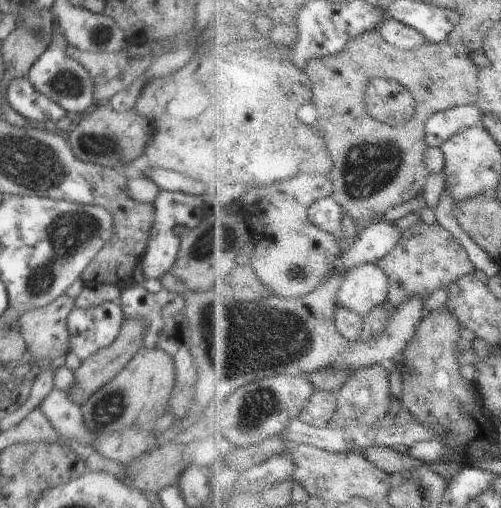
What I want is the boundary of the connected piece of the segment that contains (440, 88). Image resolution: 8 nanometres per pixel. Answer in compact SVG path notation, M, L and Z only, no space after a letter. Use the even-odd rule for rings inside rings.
M365 32L362 36L356 38L348 45L348 48L341 52L340 54L329 56L328 58L317 58L310 61L308 64L308 68L306 68L310 78L312 78L314 82L314 92L313 92L313 104L318 106L320 110L318 110L319 115L317 121L314 123L315 127L326 136L326 144L328 144L329 155L332 160L331 165L328 168L328 176L334 182L335 190L332 194L332 197L348 212L351 218L356 220L356 222L362 222L363 219L370 219L370 226L374 226L372 222L372 218L376 218L380 214L386 214L388 210L392 210L392 208L396 208L396 206L400 206L400 204L406 204L408 200L419 199L423 193L423 188L425 184L428 184L428 176L430 176L430 172L428 171L428 166L426 166L426 154L428 154L428 150L430 150L430 145L428 144L428 140L426 138L427 135L427 126L428 122L432 116L436 116L438 112L442 112L443 110L448 110L449 108L456 108L460 105L476 105L476 100L478 100L478 94L480 94L480 69L481 67L474 62L474 58L472 55L462 54L460 52L460 48L456 48L456 46L452 46L452 44L442 43L442 44L434 44L431 43L426 44L422 48L418 48L418 50L404 50L390 44L387 38L384 38L384 35L378 32ZM377 78L387 78L393 79L400 84L404 84L410 89L410 92L414 94L416 100L418 100L418 112L412 122L409 122L405 125L400 126L392 126L391 124L386 124L381 120L375 119L369 113L367 109L367 92L370 86L370 82Z

